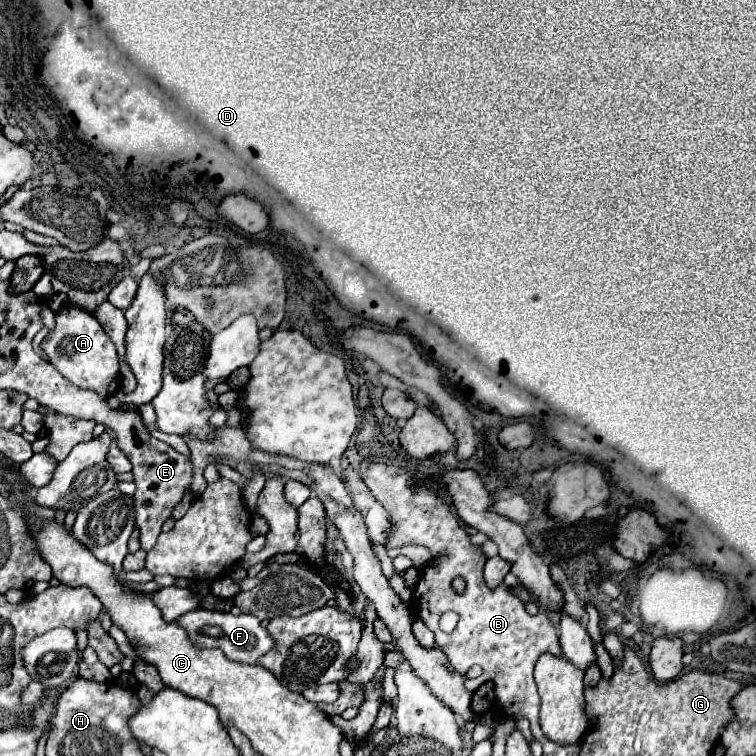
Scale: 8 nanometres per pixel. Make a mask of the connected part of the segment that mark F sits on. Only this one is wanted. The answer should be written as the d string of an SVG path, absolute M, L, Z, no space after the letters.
M197 608L179 616L175 622L187 632L187 636L191 636L191 642L195 642L199 648L219 648L233 662L257 664L257 658L267 654L273 644L271 636L267 636L267 630L261 626L261 622L255 616L247 614L233 616L231 612L213 612Z

